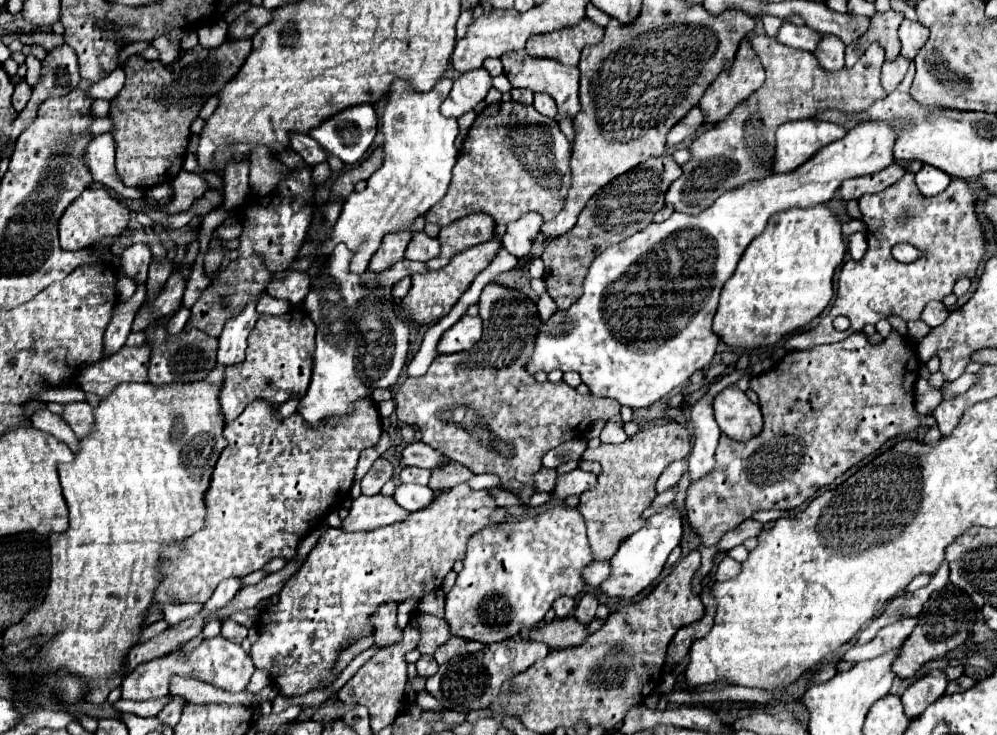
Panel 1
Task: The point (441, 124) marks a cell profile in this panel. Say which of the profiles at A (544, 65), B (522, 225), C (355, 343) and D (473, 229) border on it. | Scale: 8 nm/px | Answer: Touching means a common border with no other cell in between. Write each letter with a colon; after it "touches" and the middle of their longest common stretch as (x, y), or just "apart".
A: apart
B: apart
C: touches (350, 260)
D: apart

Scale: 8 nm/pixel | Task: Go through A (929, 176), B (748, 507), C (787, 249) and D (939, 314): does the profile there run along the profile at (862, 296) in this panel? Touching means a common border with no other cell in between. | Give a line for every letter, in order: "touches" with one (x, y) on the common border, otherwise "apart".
A: touches (931, 195)
B: touches (825, 343)
C: touches (793, 332)
D: touches (927, 303)

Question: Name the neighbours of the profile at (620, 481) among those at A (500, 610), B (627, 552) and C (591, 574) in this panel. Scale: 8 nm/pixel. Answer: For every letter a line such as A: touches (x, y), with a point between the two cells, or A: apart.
A: touches (586, 532)
B: touches (627, 537)
C: touches (601, 559)

